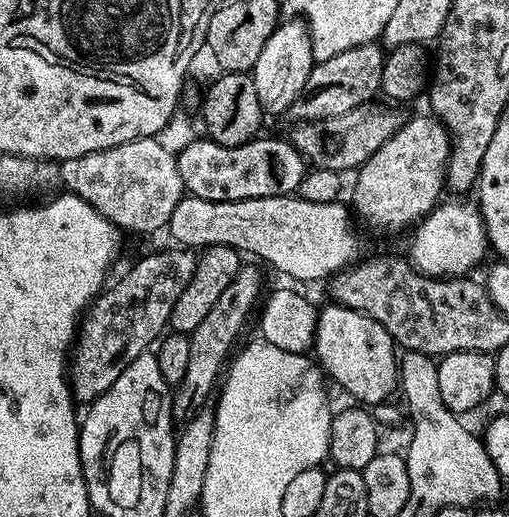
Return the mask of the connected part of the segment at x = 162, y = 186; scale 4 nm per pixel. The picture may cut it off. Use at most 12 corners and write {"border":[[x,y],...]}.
{"border":[[155,137],[75,159],[71,189],[121,231],[165,229],[186,191]]}

